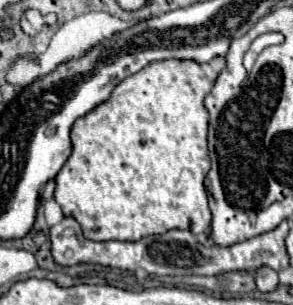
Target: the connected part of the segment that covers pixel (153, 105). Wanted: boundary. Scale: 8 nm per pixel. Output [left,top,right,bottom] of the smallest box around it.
[54,57,224,241]

